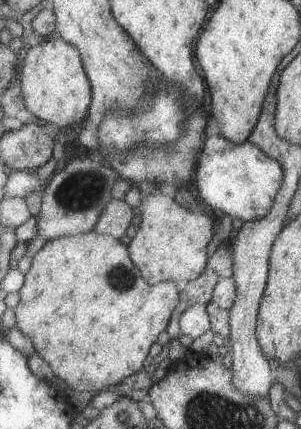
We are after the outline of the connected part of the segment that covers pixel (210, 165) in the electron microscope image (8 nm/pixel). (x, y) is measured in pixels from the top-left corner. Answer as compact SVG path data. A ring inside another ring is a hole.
M213 129L201 152L195 182L202 200L215 212L247 221L265 218L270 213L285 176L284 166L256 144L235 144Z

